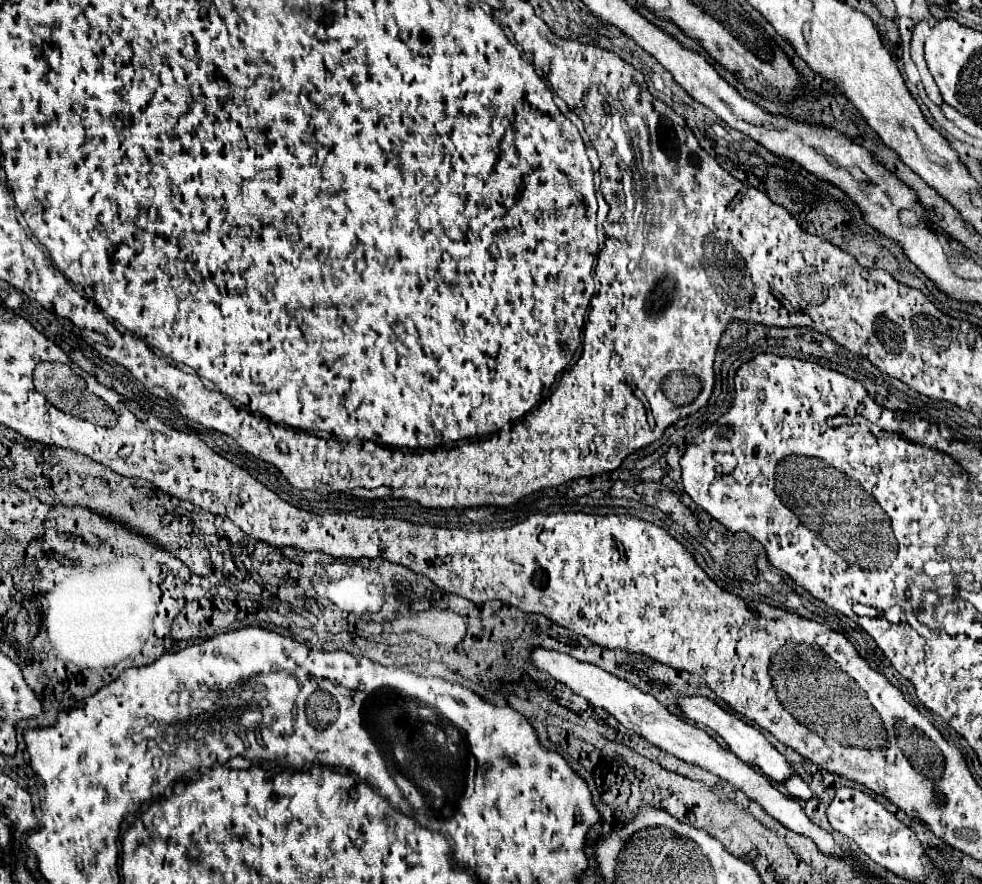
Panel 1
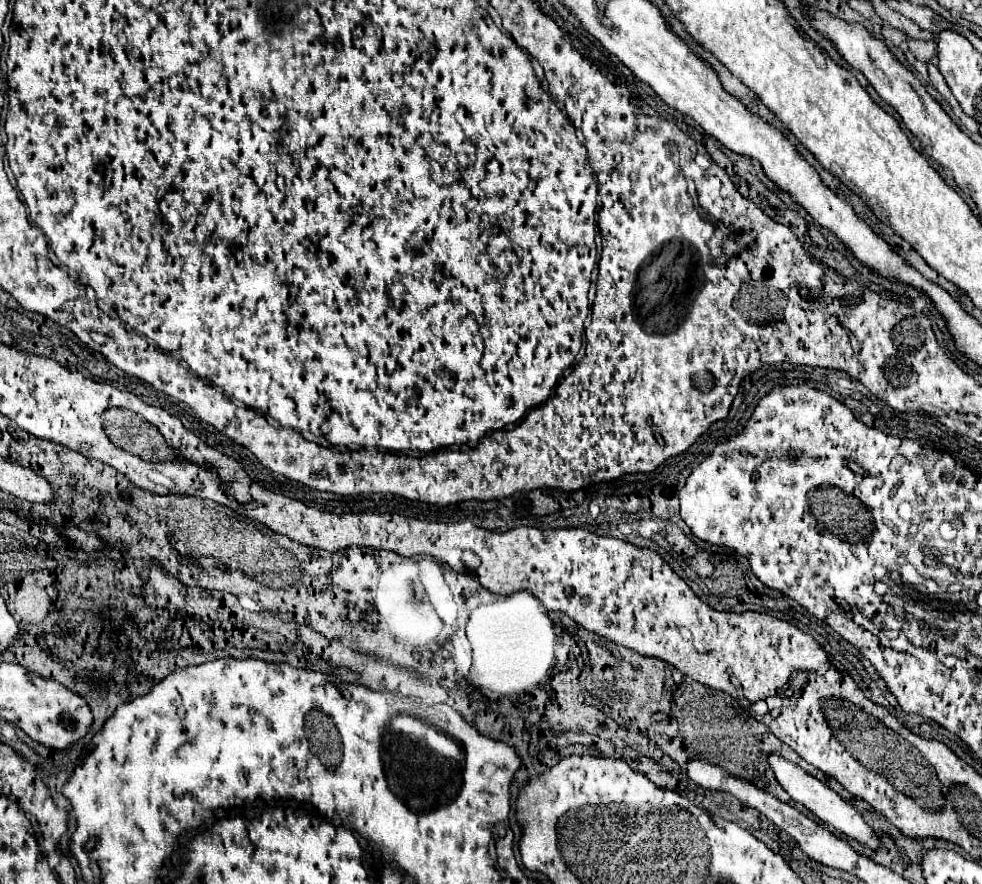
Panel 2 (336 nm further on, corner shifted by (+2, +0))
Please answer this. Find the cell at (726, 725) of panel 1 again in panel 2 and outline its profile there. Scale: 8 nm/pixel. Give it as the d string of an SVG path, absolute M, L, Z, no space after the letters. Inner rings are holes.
M771 754L771 756L769 756L769 764L771 764L773 772L775 772L777 782L783 786L785 792L789 792L789 796L791 796L795 802L803 804L803 806L805 806L809 812L813 812L819 820L823 820L825 824L833 826L837 832L845 834L847 838L857 840L859 844L863 844L863 846L867 846L867 848L871 848L871 850L879 850L879 848L881 848L881 836L879 836L879 834L863 820L863 816L861 816L851 804L847 804L837 792L833 792L831 788L827 788L827 786L825 786L823 782L819 782L815 776L807 774L805 770L801 770L797 764L781 758L779 754Z

